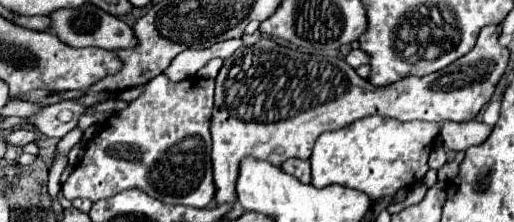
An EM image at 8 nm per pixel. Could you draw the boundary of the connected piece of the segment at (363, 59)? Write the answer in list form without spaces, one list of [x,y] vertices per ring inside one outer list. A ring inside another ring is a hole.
[[[351,50],[351,52],[345,56],[345,62],[347,62],[349,66],[357,68],[357,66],[361,66],[361,64],[369,64],[369,58],[367,58],[367,54],[363,54],[361,50]]]

